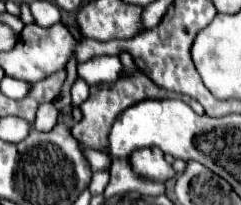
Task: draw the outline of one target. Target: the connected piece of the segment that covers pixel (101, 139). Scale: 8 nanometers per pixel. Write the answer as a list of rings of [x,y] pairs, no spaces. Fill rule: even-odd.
[[[135,73],[133,77],[127,77],[127,79],[117,79],[113,83],[99,83],[99,85],[91,85],[91,95],[89,99],[79,107],[81,113],[83,113],[83,119],[75,125],[75,139],[81,143],[81,145],[87,145],[89,149],[97,149],[97,151],[105,151],[107,149],[107,133],[109,133],[109,127],[113,125],[115,117],[125,111],[127,107],[139,103],[139,101],[145,101],[145,99],[183,99],[195,113],[203,115],[203,107],[187,97],[187,95],[179,95],[179,93],[173,93],[173,91],[167,91],[167,89],[159,89],[159,85],[155,85],[149,77],[145,77],[145,73]]]

